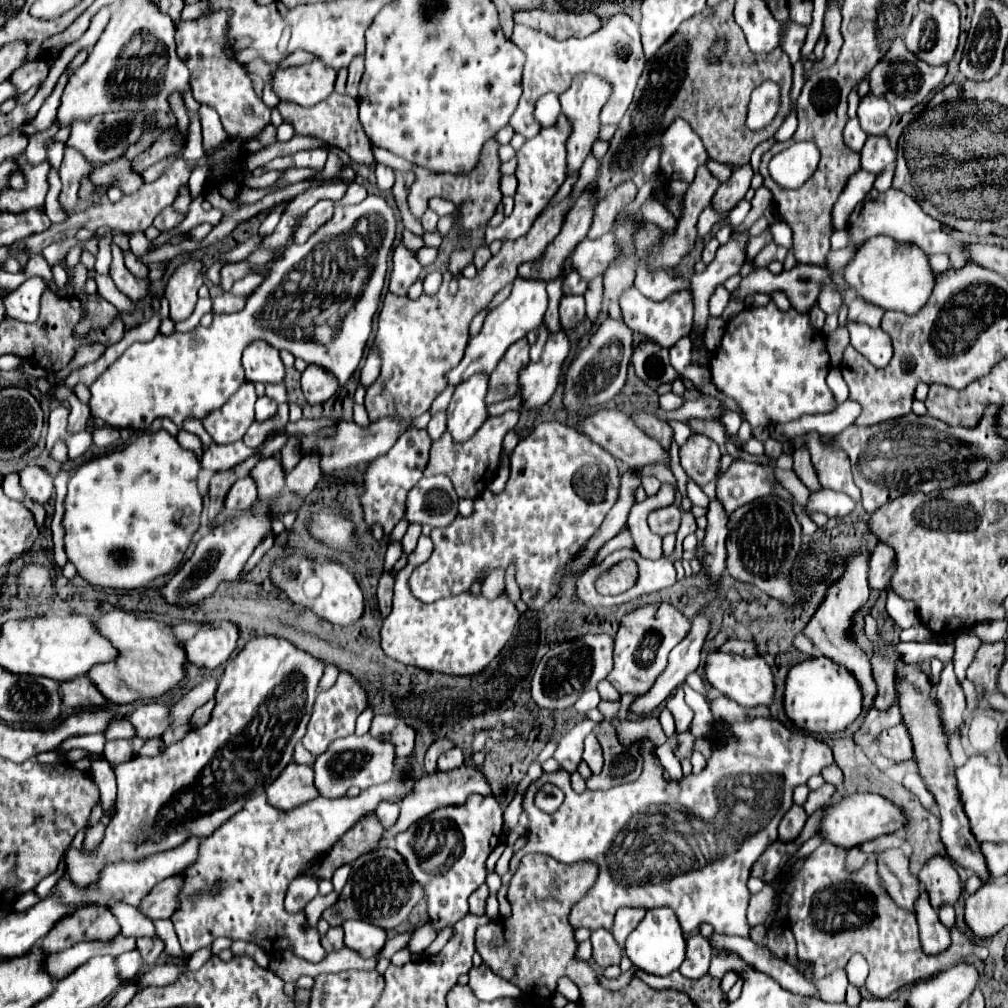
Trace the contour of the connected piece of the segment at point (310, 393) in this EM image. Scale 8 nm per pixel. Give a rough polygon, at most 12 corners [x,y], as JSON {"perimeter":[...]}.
{"perimeter":[[307,365],[301,389],[311,405],[337,391],[337,379],[319,365]]}

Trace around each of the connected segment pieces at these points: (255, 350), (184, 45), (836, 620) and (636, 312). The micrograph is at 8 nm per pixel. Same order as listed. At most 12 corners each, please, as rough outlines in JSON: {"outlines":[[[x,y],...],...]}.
{"outlines":[[[265,341],[243,353],[247,381],[275,385],[285,381],[279,351]],[[233,11],[179,21],[177,55],[199,103],[251,137],[271,109],[227,55]],[[869,555],[849,559],[845,575],[803,629],[821,651],[853,673],[863,709],[877,683],[867,653],[851,637],[869,599]],[[635,285],[619,295],[623,321],[666,348],[688,335],[687,289],[655,303]]]}

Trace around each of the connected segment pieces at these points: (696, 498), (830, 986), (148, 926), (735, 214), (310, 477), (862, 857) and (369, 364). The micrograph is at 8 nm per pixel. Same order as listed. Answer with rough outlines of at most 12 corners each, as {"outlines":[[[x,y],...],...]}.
{"outlines":[[[688,482],[693,506],[708,508],[710,500],[697,484]],[[811,965],[804,976],[815,983],[819,997],[845,1001],[849,981],[844,969],[815,979]],[[109,905],[129,937],[155,935],[151,919],[129,905]],[[744,198],[730,212],[731,225],[737,225],[751,211],[751,203]],[[309,453],[291,473],[289,491],[305,497],[322,477],[319,453]],[[857,847],[849,849],[846,864],[850,872],[859,871],[867,855]],[[373,345],[361,369],[367,387],[379,377],[381,351]]]}

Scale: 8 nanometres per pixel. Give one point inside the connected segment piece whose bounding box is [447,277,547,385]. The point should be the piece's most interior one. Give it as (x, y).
(523, 310)

